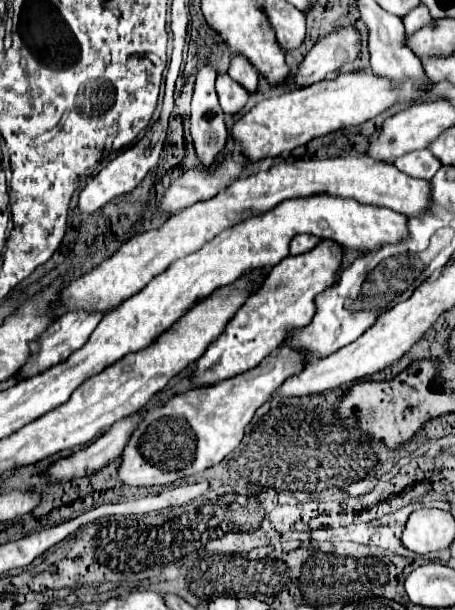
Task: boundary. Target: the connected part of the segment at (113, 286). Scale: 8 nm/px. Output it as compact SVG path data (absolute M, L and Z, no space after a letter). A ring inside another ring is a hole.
M343 156L329 160L301 160L295 164L275 164L267 172L255 172L247 178L235 180L229 188L221 190L219 196L213 196L205 202L197 202L179 214L171 216L161 228L143 232L127 240L111 258L103 260L91 272L71 280L61 292L59 302L51 310L51 318L59 318L71 310L85 312L111 312L123 300L143 290L157 274L161 274L171 262L183 258L221 230L239 224L243 218L261 214L287 198L315 196L315 194L333 194L343 198L355 198L363 204L377 204L391 208L399 214L423 214L427 210L427 198L431 188L427 180L415 180L399 172L391 162L375 162L367 156Z

